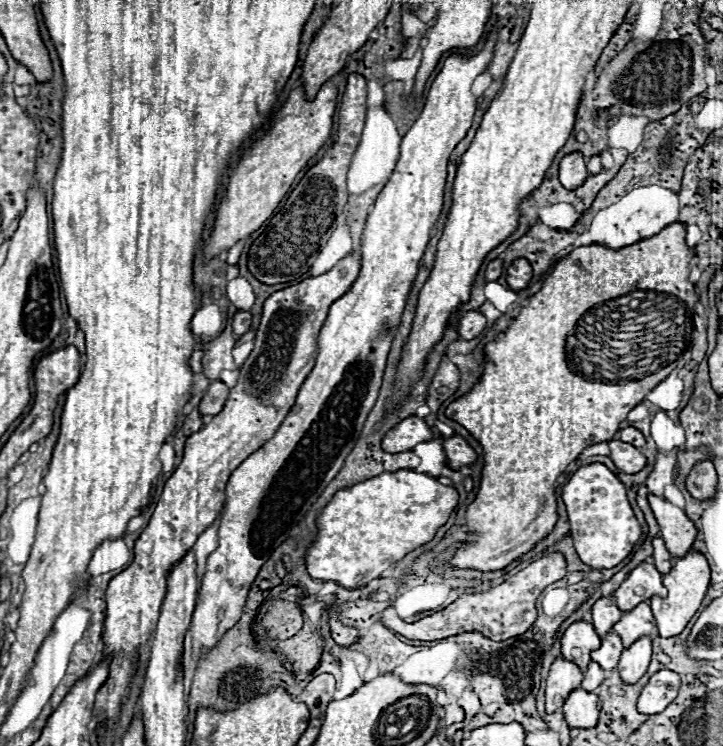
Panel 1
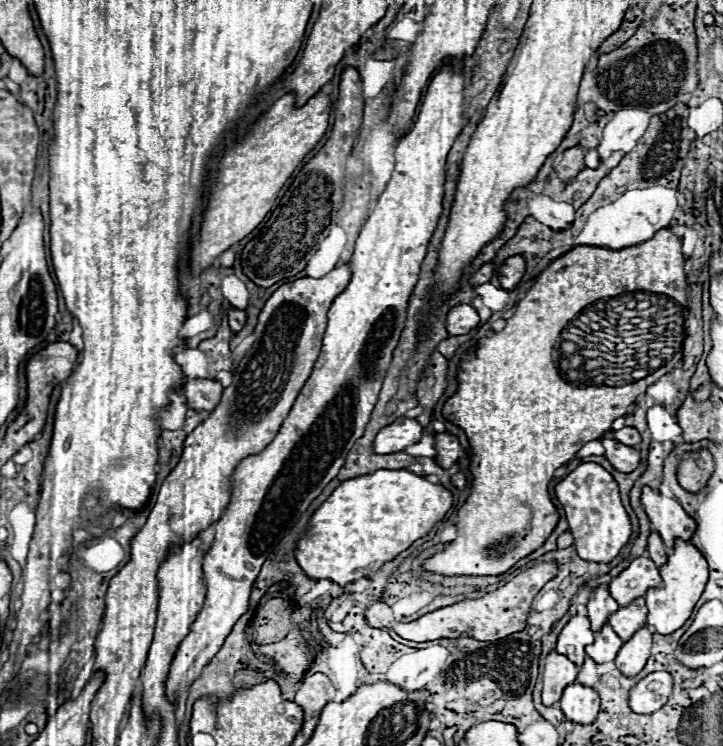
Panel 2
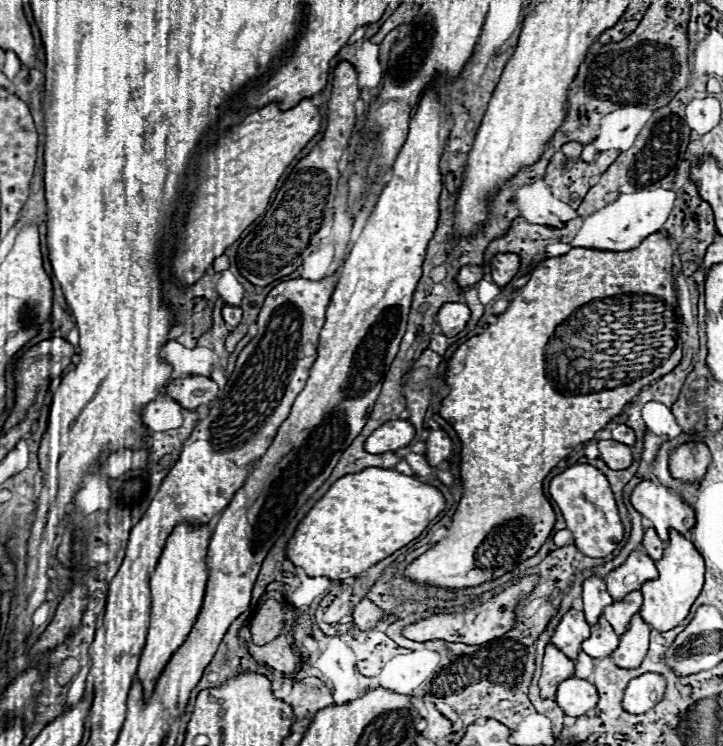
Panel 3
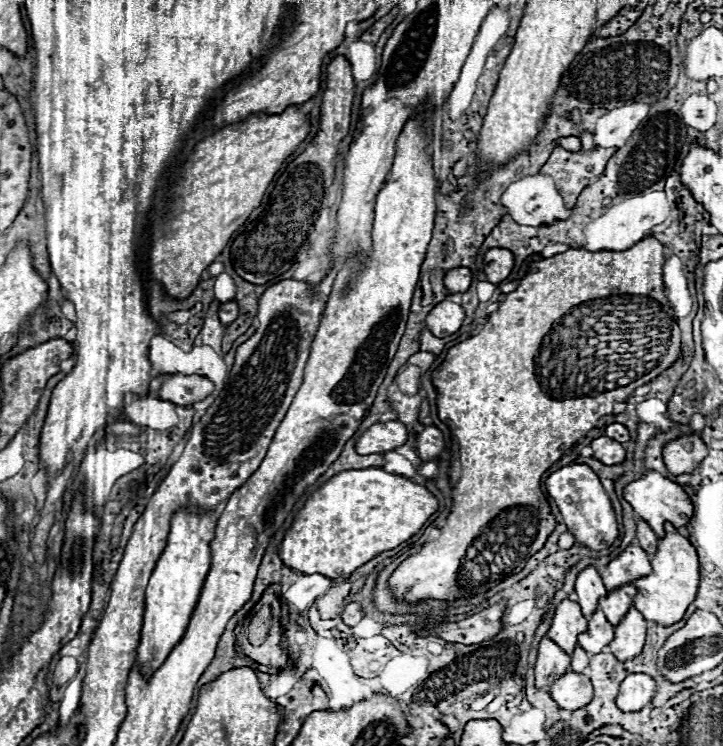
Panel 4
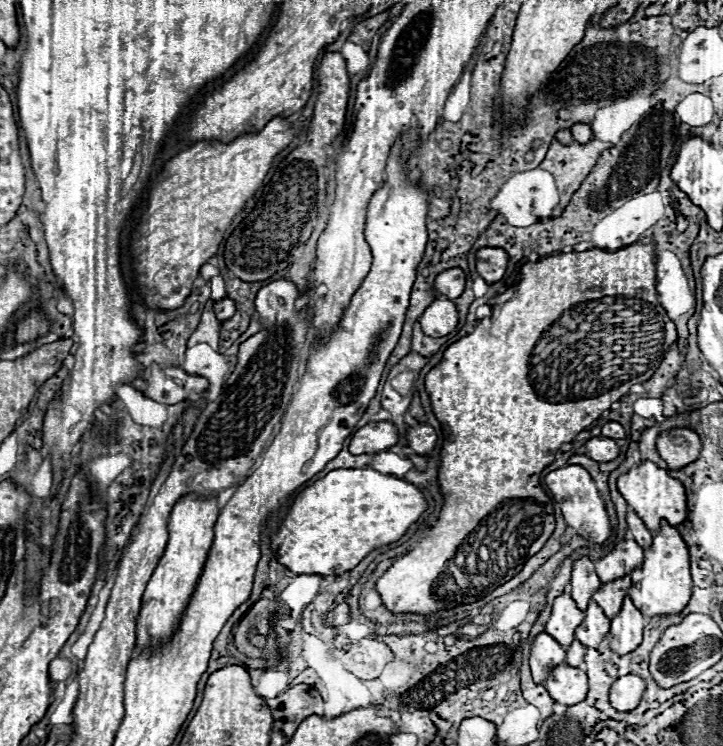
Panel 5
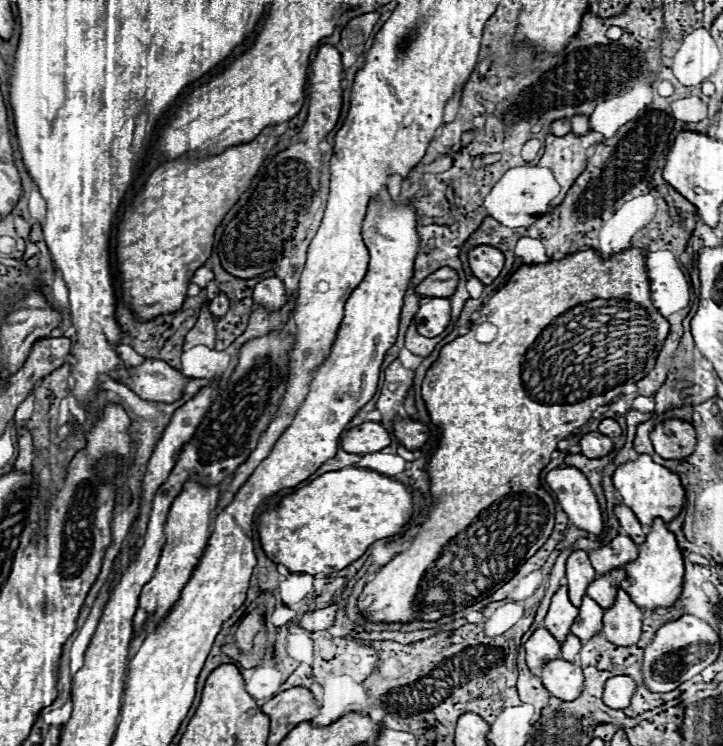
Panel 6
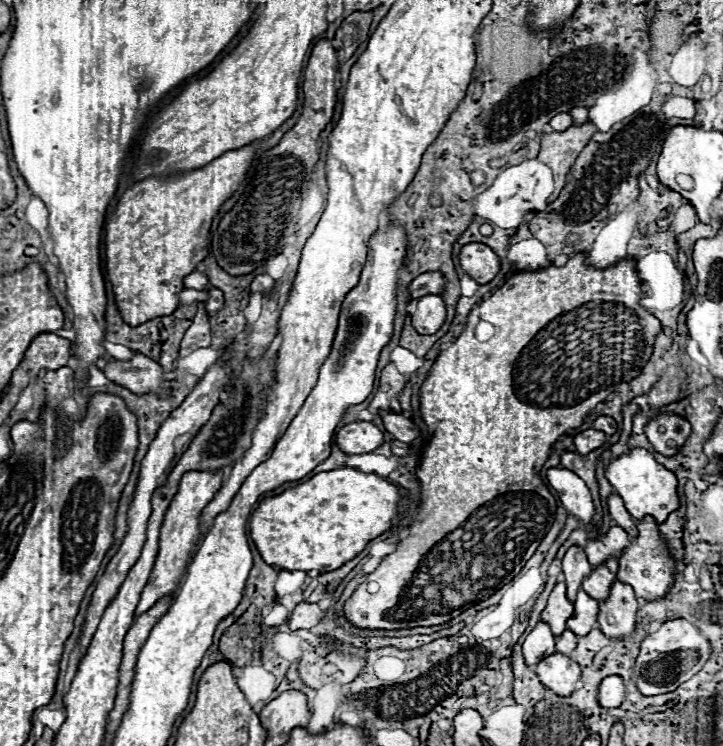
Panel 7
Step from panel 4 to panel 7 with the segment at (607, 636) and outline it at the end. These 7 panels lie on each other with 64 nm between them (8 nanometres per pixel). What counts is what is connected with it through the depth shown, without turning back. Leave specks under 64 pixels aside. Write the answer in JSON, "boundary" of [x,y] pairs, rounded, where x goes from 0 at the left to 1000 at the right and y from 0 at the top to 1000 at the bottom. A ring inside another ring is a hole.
{"boundary":[[[802,788],[797,796],[797,807],[794,807],[794,823],[786,828],[783,839],[797,853],[813,850],[816,842],[824,836],[824,823],[827,823],[827,804],[822,804]]]}

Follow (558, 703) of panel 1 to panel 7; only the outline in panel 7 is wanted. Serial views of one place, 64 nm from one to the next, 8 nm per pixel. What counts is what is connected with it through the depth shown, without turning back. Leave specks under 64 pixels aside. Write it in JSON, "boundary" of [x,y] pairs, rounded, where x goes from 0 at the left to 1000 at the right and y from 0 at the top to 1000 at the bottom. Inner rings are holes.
{"boundary":[[[747,831],[728,853],[722,863],[722,877],[728,882],[728,890],[739,895],[744,890],[744,882],[755,882],[755,877],[763,874],[766,874],[766,850],[761,847],[761,839]]]}

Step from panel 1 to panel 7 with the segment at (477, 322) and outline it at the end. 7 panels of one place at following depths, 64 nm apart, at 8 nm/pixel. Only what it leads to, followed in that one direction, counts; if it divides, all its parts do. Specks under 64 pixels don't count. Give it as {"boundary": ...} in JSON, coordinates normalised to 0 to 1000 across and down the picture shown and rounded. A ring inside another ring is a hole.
{"boundary":[[[609,397],[578,399],[575,418],[567,421],[567,429],[578,448],[603,448],[617,429],[617,413],[611,410],[611,399]]]}

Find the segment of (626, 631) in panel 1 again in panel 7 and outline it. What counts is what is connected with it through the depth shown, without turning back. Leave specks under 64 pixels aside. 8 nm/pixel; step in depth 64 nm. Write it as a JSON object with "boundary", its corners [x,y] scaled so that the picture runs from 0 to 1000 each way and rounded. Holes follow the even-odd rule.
{"boundary":[[[841,748],[835,756],[819,761],[819,767],[805,777],[805,788],[819,802],[833,804],[844,794],[844,780],[852,777],[852,767],[855,767],[855,751],[852,748]]]}

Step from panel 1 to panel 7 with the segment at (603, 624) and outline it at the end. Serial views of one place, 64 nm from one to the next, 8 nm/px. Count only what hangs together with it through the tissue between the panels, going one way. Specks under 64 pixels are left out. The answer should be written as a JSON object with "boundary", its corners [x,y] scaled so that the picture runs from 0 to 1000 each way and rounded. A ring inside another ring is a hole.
{"boundary":[[[791,732],[783,737],[777,748],[777,767],[783,775],[783,786],[786,786],[786,804],[794,807],[794,796],[802,791],[805,775],[816,769],[816,756],[811,751],[805,732]]]}

